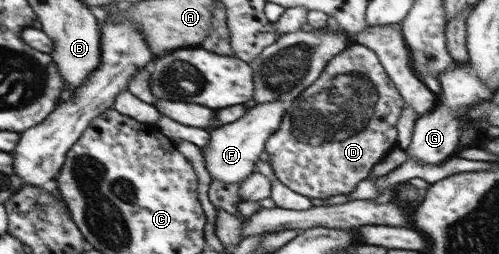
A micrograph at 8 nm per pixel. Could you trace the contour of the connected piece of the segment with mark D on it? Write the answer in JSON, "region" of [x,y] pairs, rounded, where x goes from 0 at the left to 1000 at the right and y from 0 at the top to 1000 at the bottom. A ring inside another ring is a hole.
{"region":[[[701,165],[683,209],[665,224],[643,295],[577,413],[559,508],[533,563],[545,669],[557,709],[621,783],[659,783],[703,760],[737,697],[762,626],[796,575],[796,472],[810,390],[776,295],[756,213],[731,177]]]}

